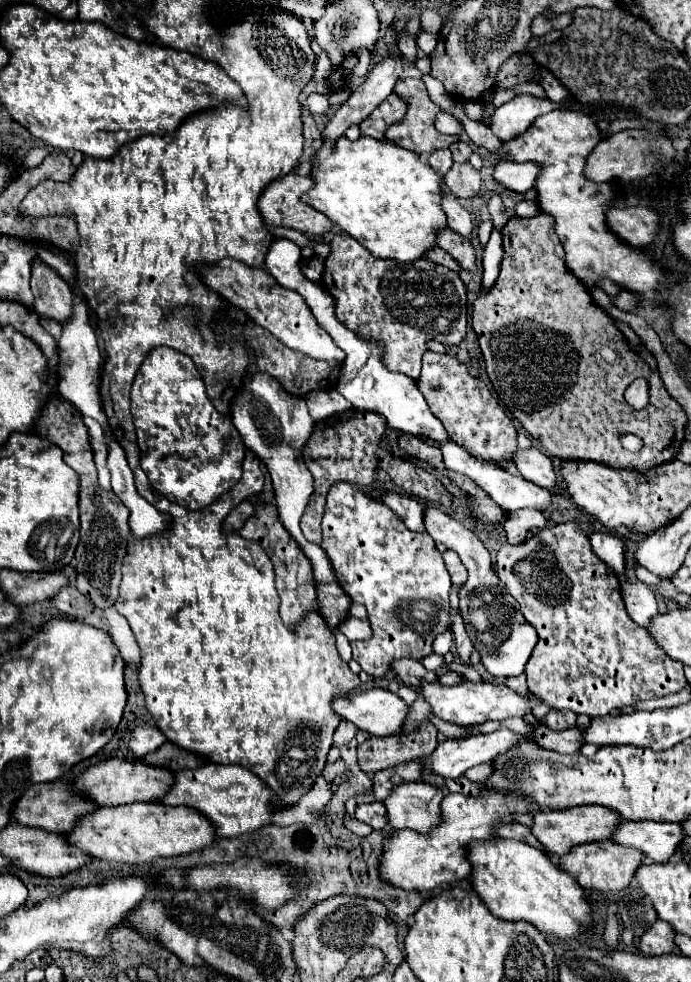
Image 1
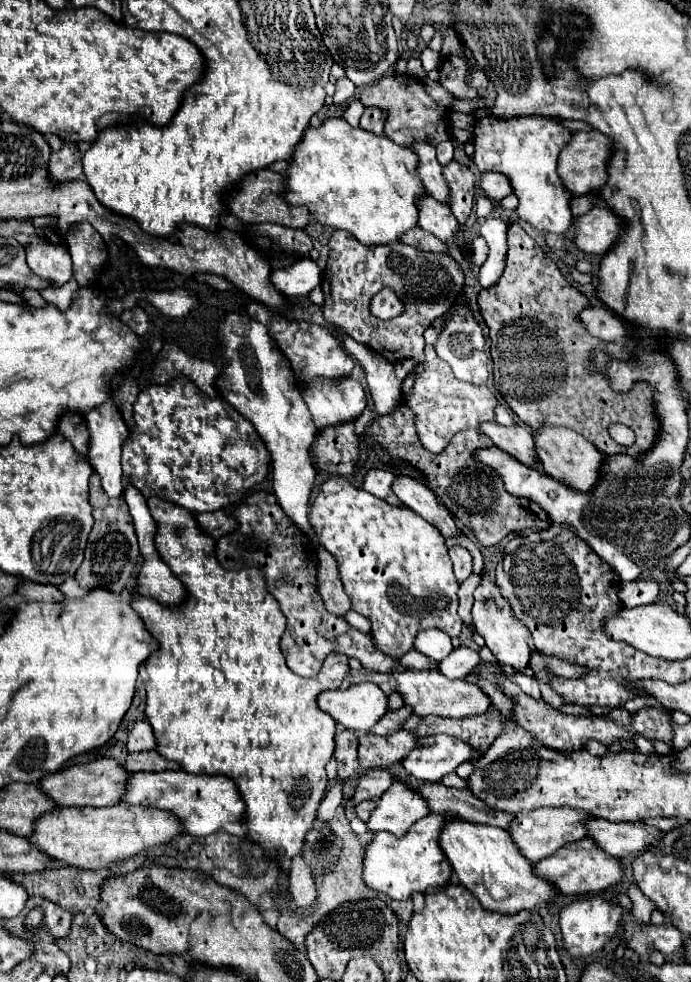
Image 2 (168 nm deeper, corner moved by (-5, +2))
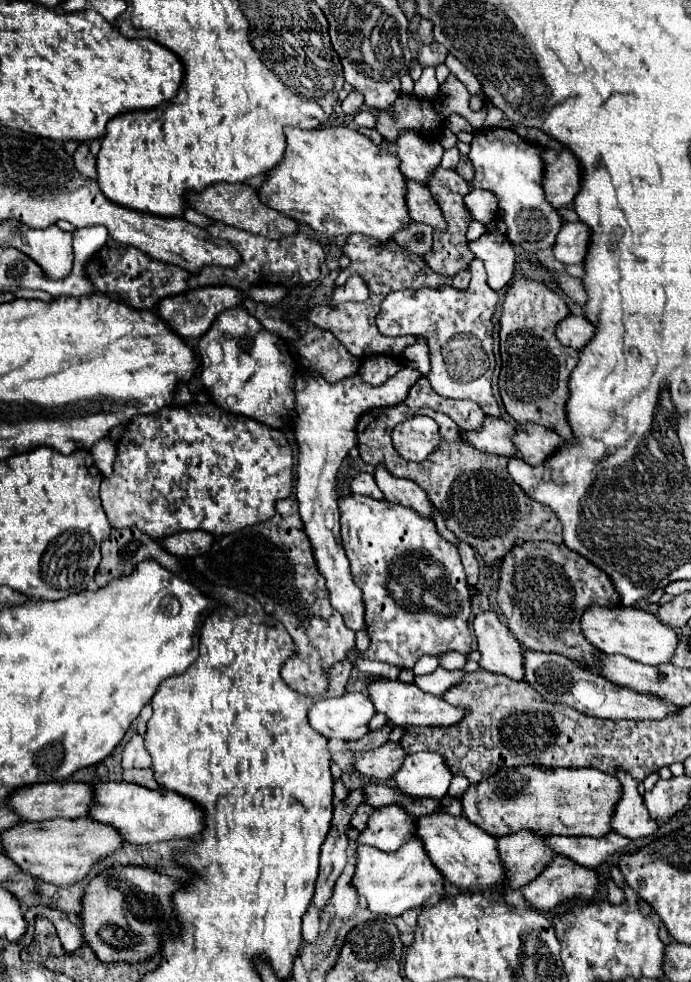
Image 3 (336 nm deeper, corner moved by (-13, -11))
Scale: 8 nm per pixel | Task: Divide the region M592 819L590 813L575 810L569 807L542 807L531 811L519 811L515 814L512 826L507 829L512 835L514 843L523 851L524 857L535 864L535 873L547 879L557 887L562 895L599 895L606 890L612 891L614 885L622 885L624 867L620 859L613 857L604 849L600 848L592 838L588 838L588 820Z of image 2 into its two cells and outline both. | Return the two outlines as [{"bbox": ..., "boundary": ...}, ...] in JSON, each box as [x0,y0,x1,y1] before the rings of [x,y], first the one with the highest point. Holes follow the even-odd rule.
[{"bbox":[507,807,592,864],"boundary":[[[542,807],[531,811],[519,811],[507,831],[512,835],[516,846],[523,851],[524,857],[536,864],[553,855],[564,845],[585,839],[588,836],[587,824],[590,819],[592,815],[581,810],[569,807]]]},{"bbox":[535,836,624,896],"boundary":[[[586,836],[585,839],[574,841],[574,843],[557,849],[553,855],[546,857],[543,861],[538,861],[535,864],[535,873],[555,885],[562,895],[578,896],[582,894],[588,896],[599,895],[606,890],[612,891],[614,885],[620,887],[624,867],[620,863],[620,859],[604,851],[593,842],[592,838]]]}]

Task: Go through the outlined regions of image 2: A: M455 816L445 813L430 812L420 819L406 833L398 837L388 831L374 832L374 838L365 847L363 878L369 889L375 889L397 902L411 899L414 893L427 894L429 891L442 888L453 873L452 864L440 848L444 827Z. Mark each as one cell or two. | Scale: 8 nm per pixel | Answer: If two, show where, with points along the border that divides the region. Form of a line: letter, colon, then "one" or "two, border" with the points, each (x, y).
A: one

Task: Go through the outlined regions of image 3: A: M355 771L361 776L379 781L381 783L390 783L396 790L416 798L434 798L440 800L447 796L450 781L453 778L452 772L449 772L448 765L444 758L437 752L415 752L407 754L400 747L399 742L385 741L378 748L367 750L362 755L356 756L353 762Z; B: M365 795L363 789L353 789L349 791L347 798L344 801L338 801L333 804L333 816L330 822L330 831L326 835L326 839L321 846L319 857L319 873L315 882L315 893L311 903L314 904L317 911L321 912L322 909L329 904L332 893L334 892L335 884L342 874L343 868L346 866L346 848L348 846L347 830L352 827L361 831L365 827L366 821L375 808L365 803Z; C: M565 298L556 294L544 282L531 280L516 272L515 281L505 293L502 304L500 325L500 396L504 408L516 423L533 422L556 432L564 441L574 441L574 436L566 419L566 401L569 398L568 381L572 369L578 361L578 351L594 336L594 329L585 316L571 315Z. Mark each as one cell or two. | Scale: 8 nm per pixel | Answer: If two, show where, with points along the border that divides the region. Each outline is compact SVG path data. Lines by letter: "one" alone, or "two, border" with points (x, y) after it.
A: two, border (407, 755), (392, 773), (391, 781)
B: two, border (364, 803), (360, 803), (352, 811), (348, 820), (349, 827)
C: two, border (570, 314), (566, 315), (554, 327), (554, 334), (561, 344), (578, 350)

